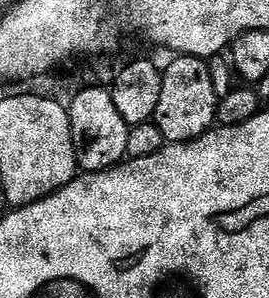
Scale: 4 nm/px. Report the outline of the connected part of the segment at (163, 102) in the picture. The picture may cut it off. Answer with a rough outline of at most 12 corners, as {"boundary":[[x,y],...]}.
{"boundary":[[208,60],[164,66],[152,124],[166,142],[214,128],[219,100]]}

